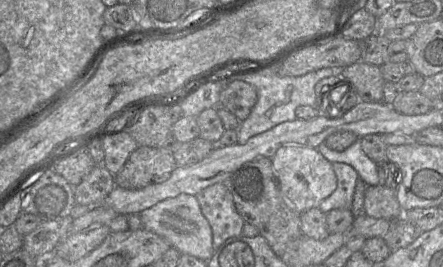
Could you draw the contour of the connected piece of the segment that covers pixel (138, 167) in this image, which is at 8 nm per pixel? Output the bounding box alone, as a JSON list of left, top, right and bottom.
[115,146,177,189]

